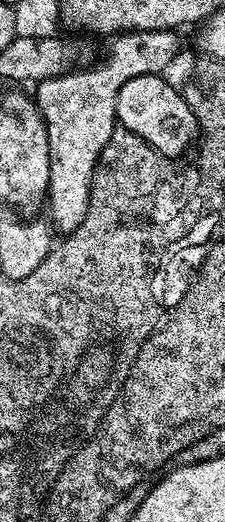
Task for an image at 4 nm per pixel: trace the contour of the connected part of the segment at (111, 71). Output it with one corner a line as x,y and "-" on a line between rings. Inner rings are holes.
127,30
113,35
109,39
110,51
107,52
106,58
99,57
97,61
85,68
75,68
67,74
60,74
55,78
37,83
36,101
38,111
42,113
42,119
46,125
48,148
50,149
50,183
45,195
48,204
50,200
48,221
57,233
59,230
59,235
65,236
76,228
80,228
84,216
88,213
90,185
94,179
94,169
98,166
100,152
104,152
118,122
116,100
120,88
125,82
136,76
166,72
178,54
178,36
173,30

